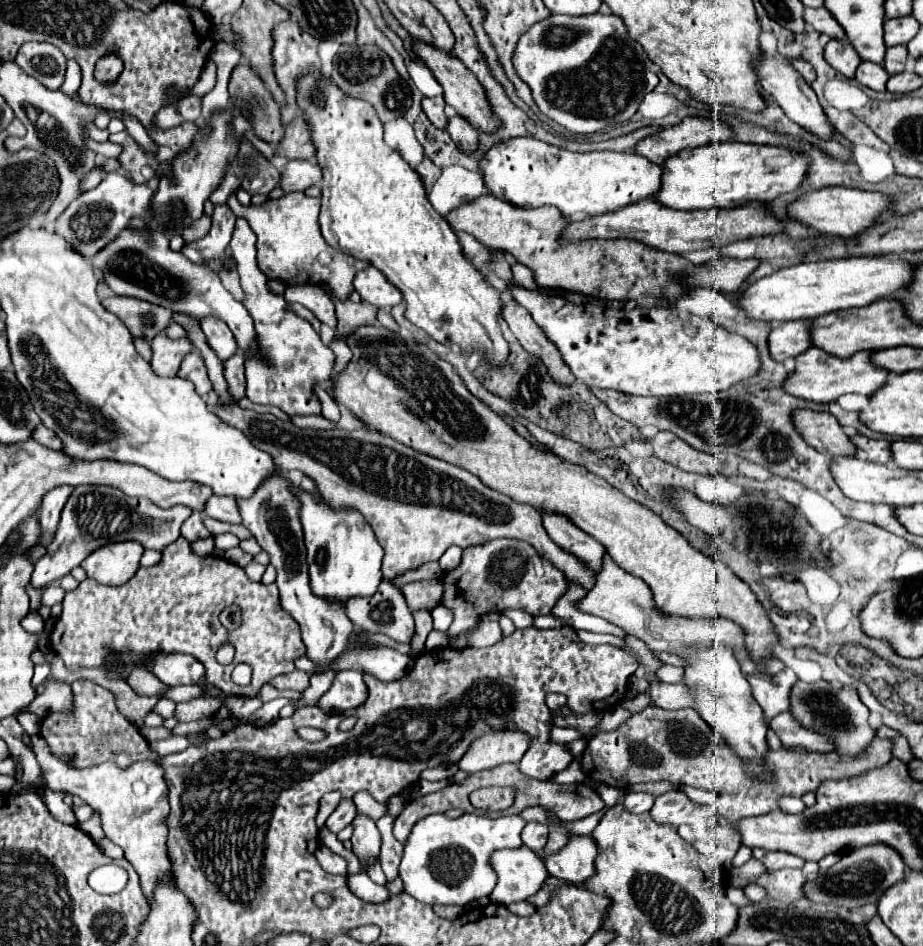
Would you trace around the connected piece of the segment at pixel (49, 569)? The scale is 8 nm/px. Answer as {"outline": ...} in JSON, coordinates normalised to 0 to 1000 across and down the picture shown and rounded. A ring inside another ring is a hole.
{"outline":[[[87,513],[78,519],[63,555],[59,572],[50,578],[48,589],[37,597],[35,621],[48,623],[54,616],[72,610],[80,599],[85,599],[100,582],[126,572],[152,572],[156,580],[176,582],[180,576],[195,568],[195,555],[206,547],[204,536],[173,538],[160,527],[143,527],[132,519],[117,513]]]}

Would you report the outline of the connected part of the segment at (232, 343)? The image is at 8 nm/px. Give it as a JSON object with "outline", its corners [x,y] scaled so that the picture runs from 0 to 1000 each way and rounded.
{"outline":[[[223,335],[223,337],[217,337],[217,344],[225,358],[225,365],[234,371],[234,375],[241,382],[249,379],[258,371],[256,358],[254,358],[254,354],[249,354],[249,348],[245,346],[245,341],[241,341],[241,337]]]}

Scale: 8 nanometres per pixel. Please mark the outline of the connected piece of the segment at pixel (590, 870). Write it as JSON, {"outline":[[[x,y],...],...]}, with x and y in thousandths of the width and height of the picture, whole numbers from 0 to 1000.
{"outline":[[[618,885],[609,900],[592,906],[592,919],[602,929],[609,929],[618,936],[631,936],[646,925],[646,904],[648,895],[641,885]]]}

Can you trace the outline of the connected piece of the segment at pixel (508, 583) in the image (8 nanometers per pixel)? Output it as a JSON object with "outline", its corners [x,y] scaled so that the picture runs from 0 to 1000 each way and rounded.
{"outline":[[[537,570],[503,580],[498,597],[485,606],[479,606],[475,612],[481,621],[479,640],[492,650],[485,669],[498,671],[509,667],[522,650],[546,648],[548,644],[566,644],[576,652],[596,648],[600,637],[613,627],[613,608],[589,591],[589,608],[583,610],[579,601],[581,587],[583,585],[576,576],[561,570]]]}

